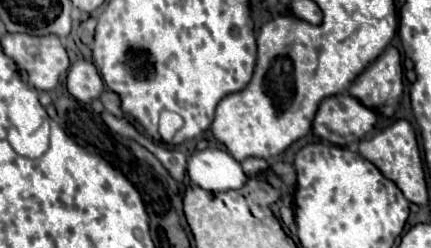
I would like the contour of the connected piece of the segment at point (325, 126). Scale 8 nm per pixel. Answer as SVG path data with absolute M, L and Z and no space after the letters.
M332 96L320 102L312 120L314 136L328 140L336 146L348 146L350 142L368 136L378 116L370 108L364 108L352 96Z

